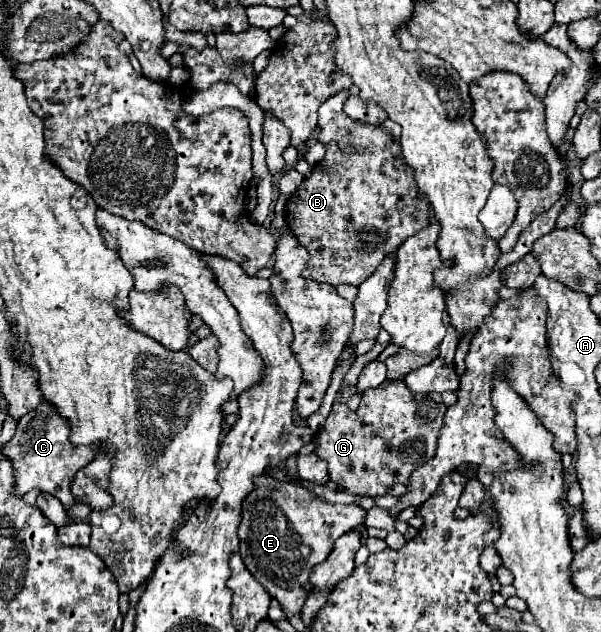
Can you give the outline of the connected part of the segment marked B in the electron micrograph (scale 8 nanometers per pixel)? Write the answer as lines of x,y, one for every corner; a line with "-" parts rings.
338,91
322,103
318,109
318,141
326,145
326,155
314,165
310,179
304,177
300,187
286,201
286,221
294,237
308,249
308,263
302,271
304,279
312,279
328,285
354,285
358,287
368,279
376,267
406,241
406,237
426,227
428,201
414,183
414,173
402,163
400,143
392,141
382,125
362,125
352,121
342,111
342,101
348,99
348,91

